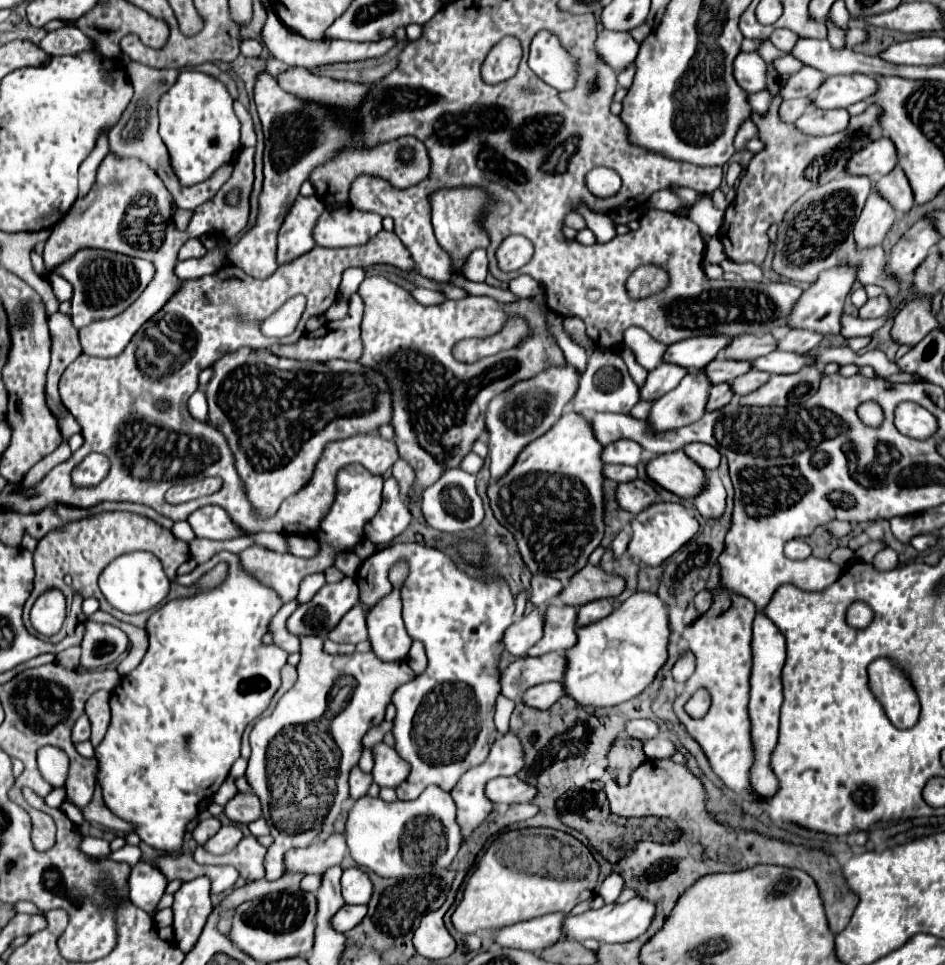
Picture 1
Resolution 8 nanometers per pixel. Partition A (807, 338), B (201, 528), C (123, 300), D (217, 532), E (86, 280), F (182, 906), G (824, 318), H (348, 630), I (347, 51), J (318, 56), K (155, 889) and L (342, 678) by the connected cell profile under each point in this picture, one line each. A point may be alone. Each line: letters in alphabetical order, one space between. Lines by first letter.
A
B D
C E
F
G
H
I J
K
L

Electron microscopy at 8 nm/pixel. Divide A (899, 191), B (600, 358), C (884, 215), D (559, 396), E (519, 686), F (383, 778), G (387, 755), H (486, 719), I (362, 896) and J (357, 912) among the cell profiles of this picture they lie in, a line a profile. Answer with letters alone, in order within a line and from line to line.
A
B
C
D
E
F G
H
I
J

